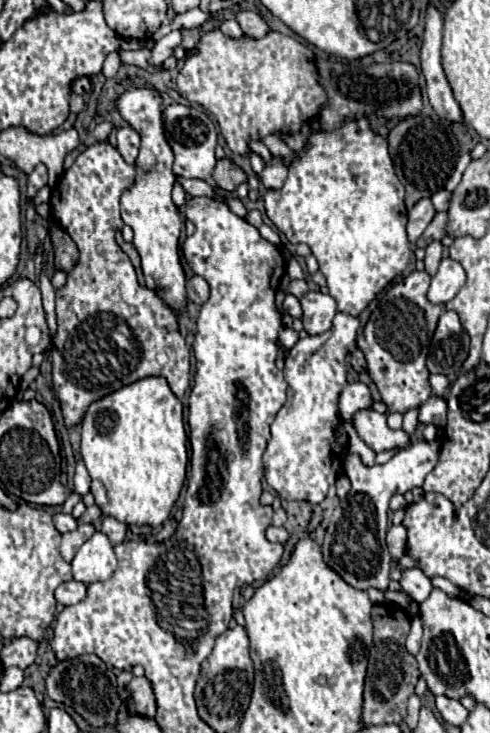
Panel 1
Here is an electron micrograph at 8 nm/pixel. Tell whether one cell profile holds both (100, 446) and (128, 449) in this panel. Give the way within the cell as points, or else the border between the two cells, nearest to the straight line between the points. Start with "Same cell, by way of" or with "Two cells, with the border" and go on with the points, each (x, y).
Same cell, by way of (118, 448)

